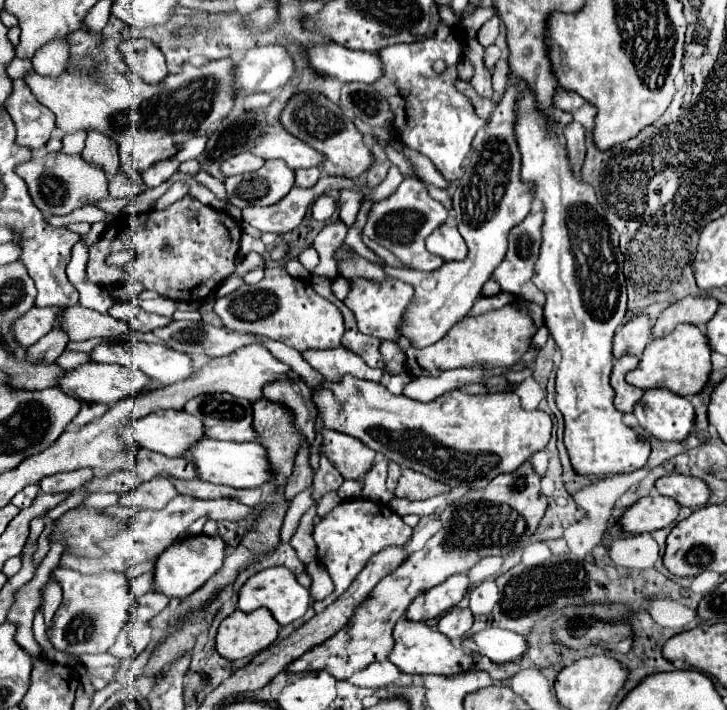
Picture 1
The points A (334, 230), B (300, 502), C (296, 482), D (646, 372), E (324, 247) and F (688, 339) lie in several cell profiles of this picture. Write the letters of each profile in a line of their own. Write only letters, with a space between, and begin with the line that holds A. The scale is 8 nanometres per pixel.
A E
B
C
D F

